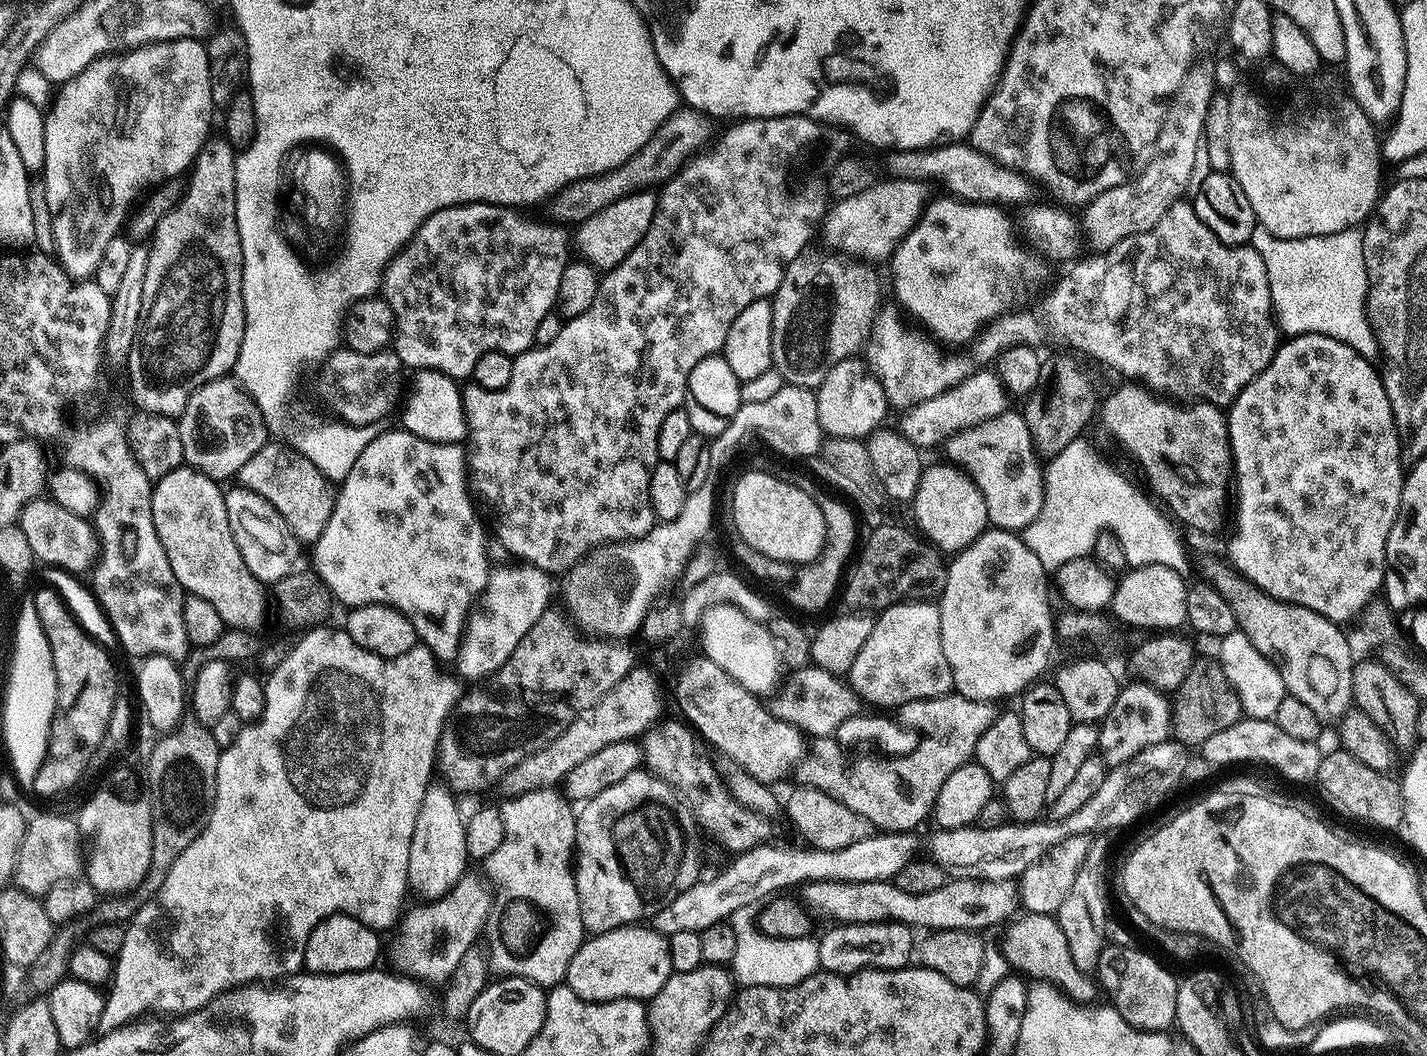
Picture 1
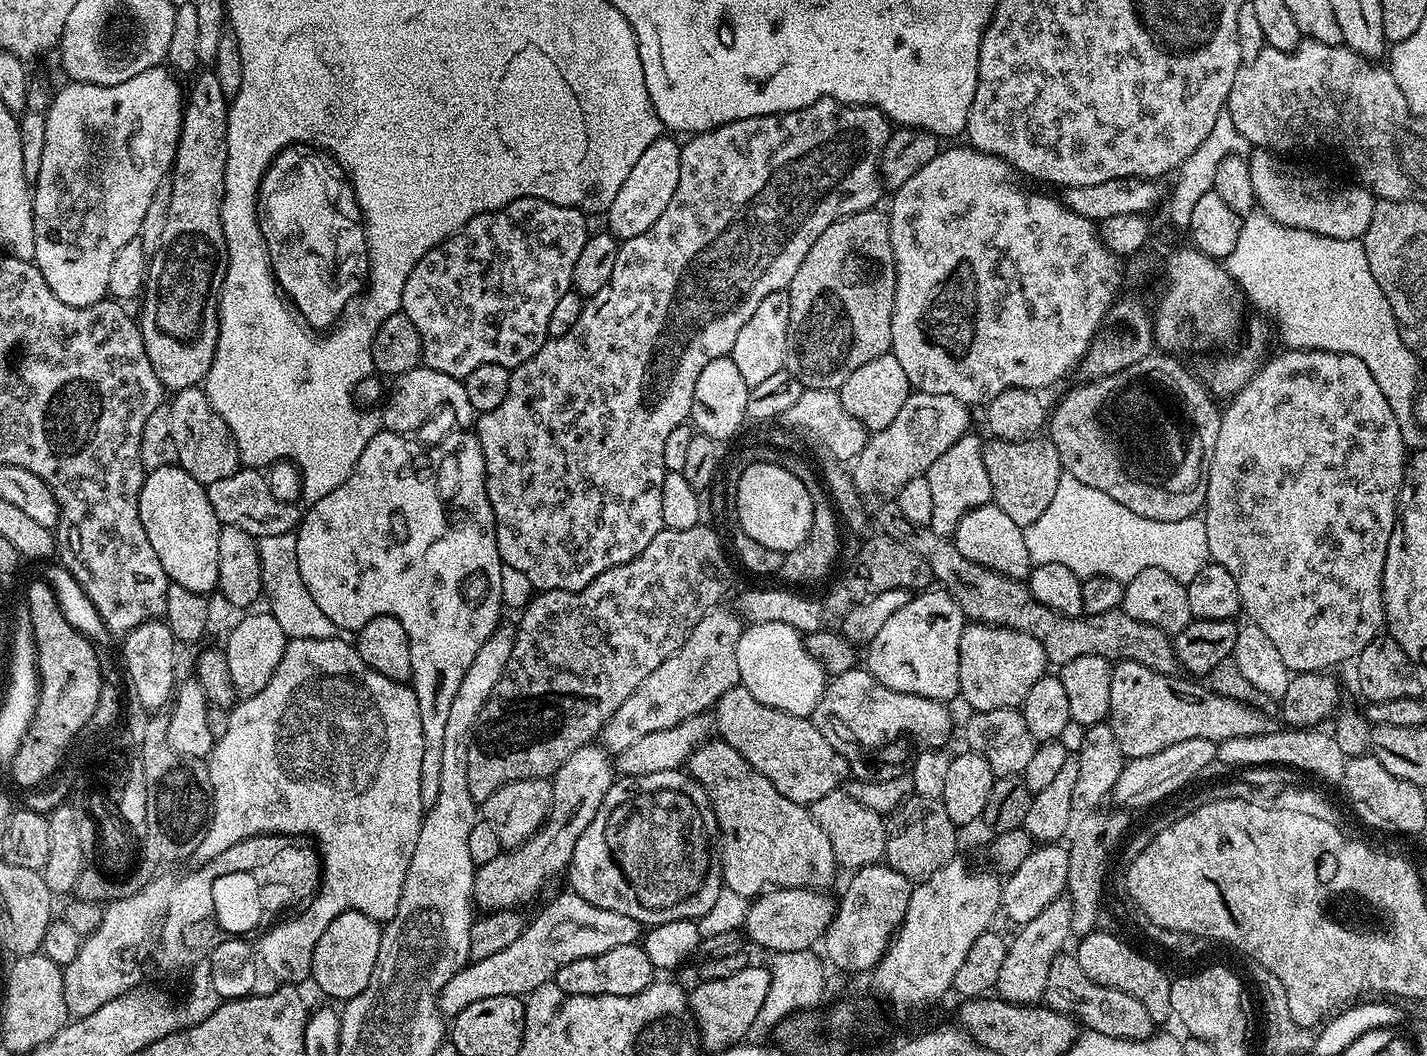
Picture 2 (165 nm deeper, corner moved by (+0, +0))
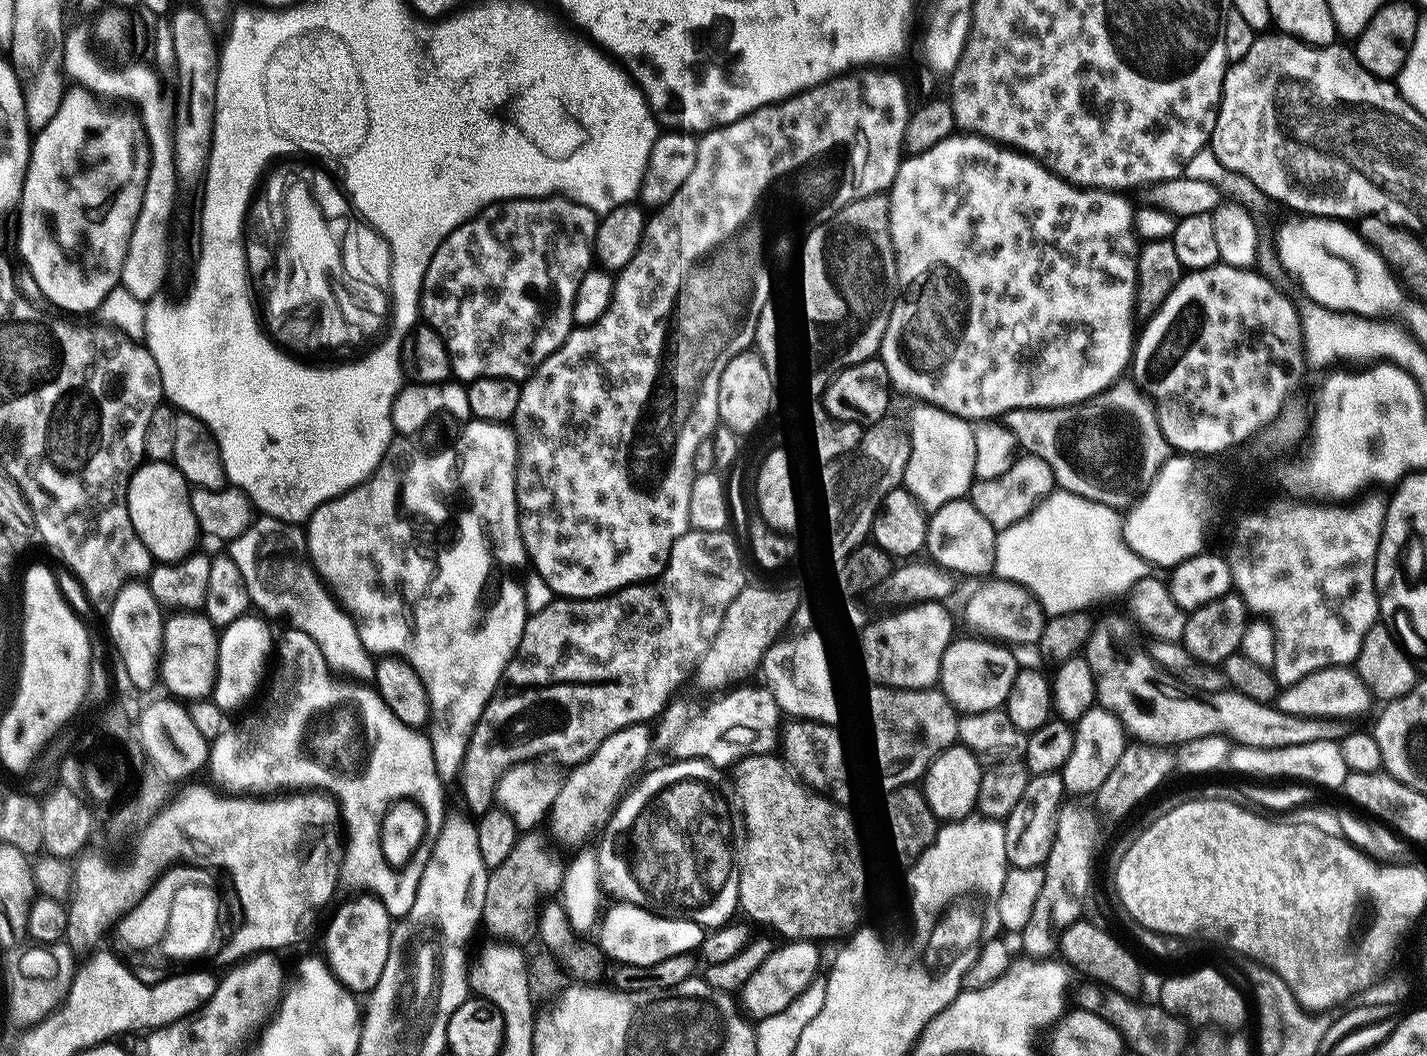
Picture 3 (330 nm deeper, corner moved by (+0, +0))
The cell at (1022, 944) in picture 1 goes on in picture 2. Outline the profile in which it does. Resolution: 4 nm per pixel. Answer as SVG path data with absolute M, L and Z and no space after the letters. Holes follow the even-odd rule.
M1061 954L1054 958L1044 1000L1047 1007L1075 1018L1085 1029L1098 1034L1123 1040L1145 1040L1154 1032L1154 1022L1138 998L1130 998L1130 994L1122 994L1122 990L1114 990L1110 986L1098 986L1094 978L1086 978L1082 966L1078 966L1072 954Z

